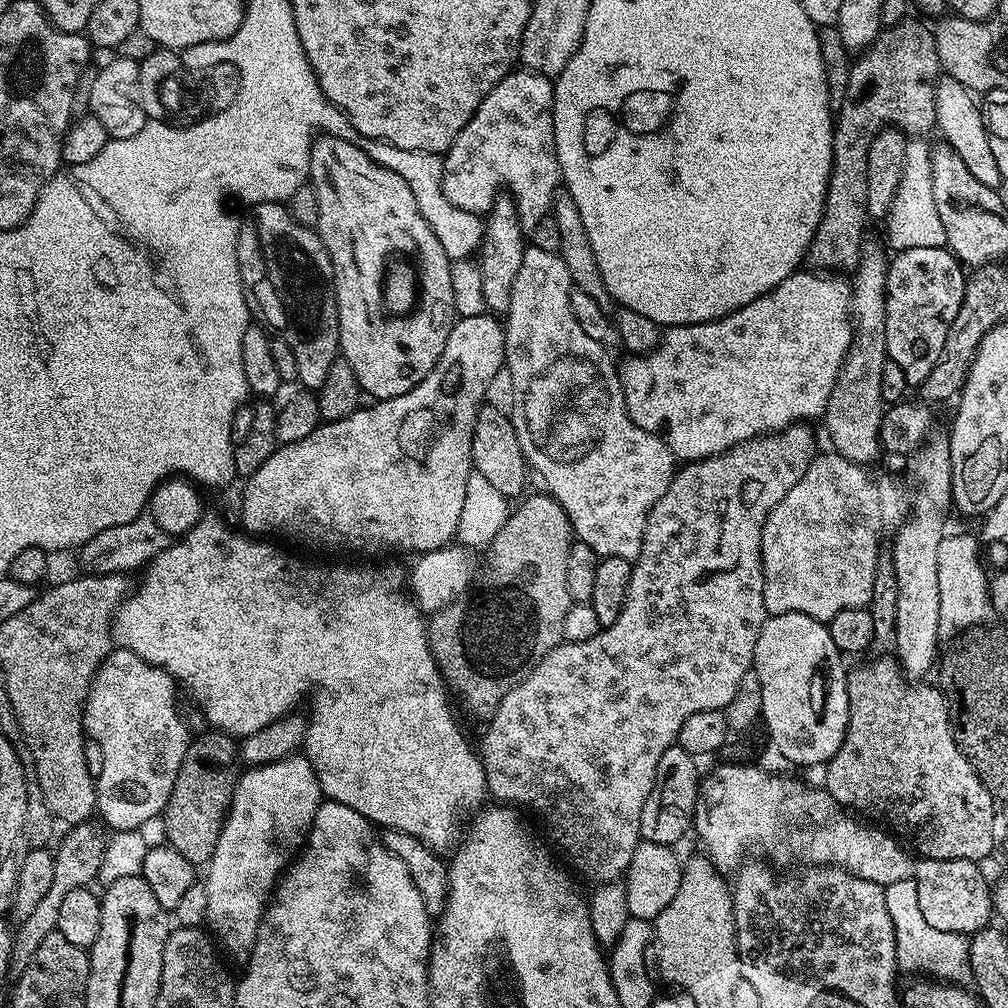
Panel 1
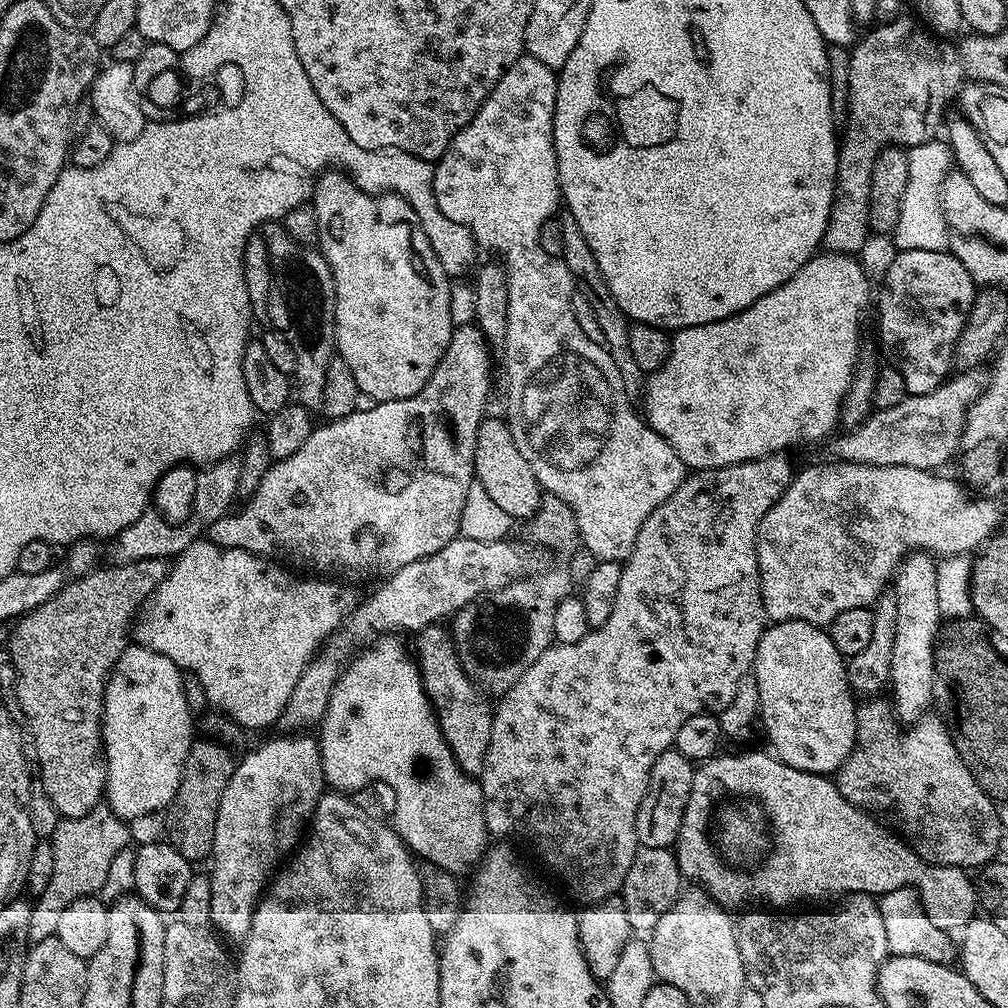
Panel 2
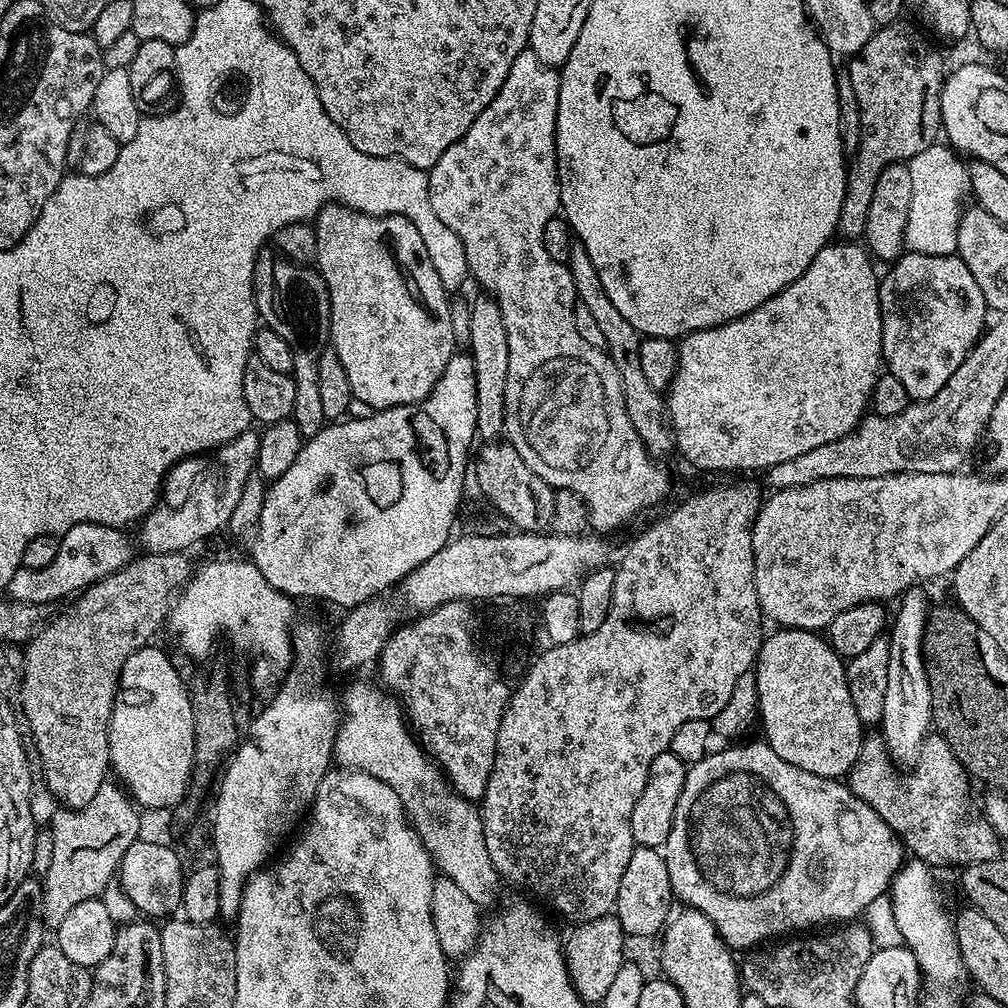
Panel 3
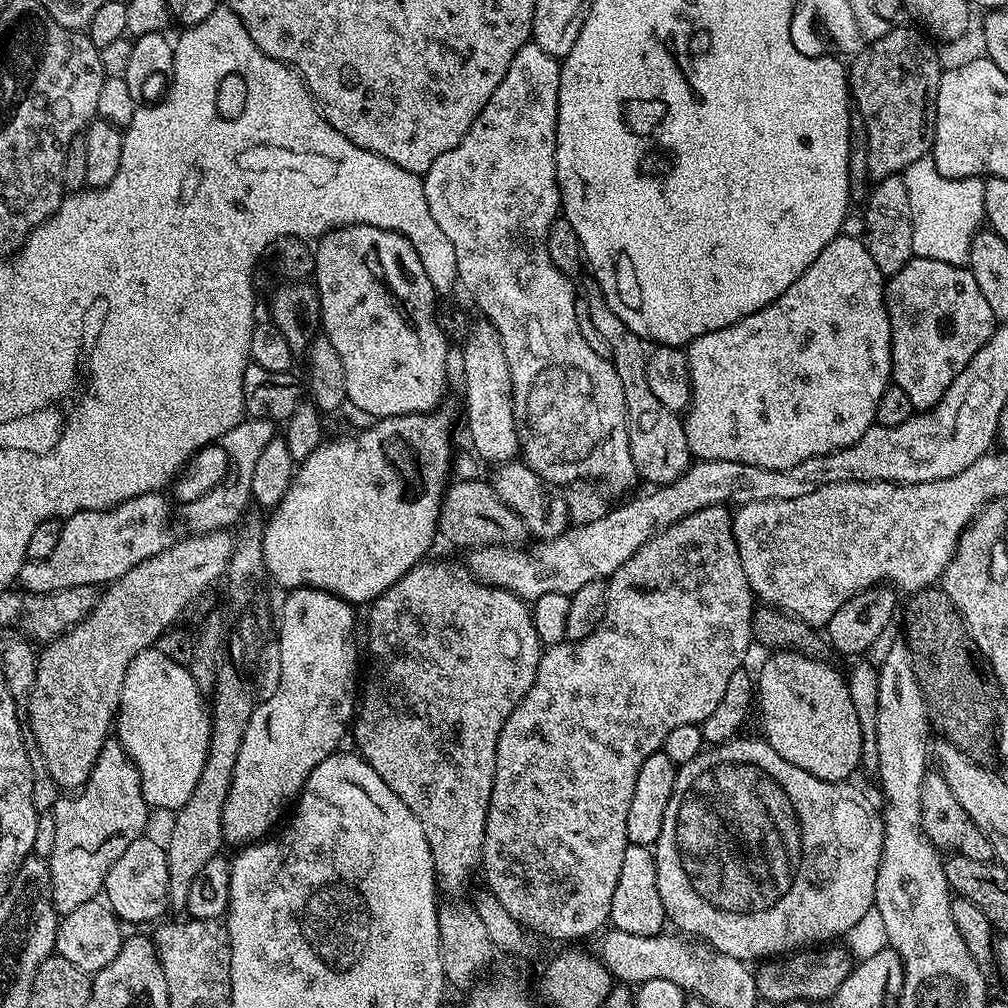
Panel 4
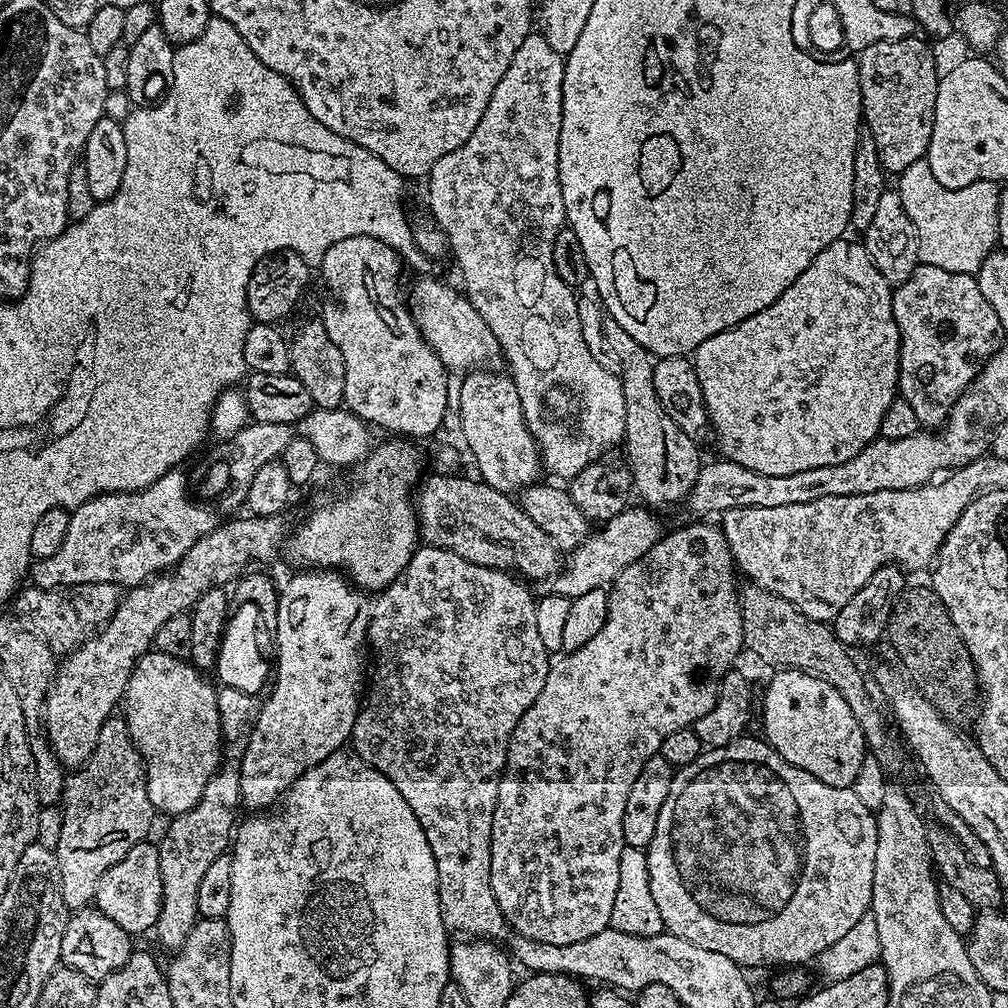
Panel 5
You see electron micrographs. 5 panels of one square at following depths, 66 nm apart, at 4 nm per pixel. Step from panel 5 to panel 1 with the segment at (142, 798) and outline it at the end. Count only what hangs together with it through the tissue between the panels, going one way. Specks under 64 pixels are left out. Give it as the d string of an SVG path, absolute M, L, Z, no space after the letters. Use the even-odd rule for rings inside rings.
M85 822L69 827L68 832L59 840L54 848L56 861L54 862L54 882L50 882L50 891L40 899L39 905L24 920L19 921L12 938L12 966L10 969L13 977L22 974L26 966L30 966L30 958L42 946L46 934L56 931L58 922L58 910L62 910L62 898L70 894L70 890L87 888L97 879L99 867L102 866L102 858L106 841L105 833L102 834L95 828L95 823Z

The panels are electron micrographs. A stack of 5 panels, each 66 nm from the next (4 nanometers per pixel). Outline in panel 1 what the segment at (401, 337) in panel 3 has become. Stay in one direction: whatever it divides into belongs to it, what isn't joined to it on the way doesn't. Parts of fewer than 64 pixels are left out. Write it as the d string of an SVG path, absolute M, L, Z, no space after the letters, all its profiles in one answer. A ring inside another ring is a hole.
M321 135L312 145L308 174L314 194L318 194L318 222L315 229L319 232L322 242L330 254L330 262L334 266L340 356L346 362L350 362L350 370L354 370L361 389L367 395L369 392L372 398L376 400L398 398L402 394L414 390L414 386L418 386L418 382L422 382L422 378L426 378L426 374L430 374L430 370L434 370L442 350L446 350L446 338L450 338L450 330L457 319L456 307L454 306L454 286L450 282L452 261L448 259L446 250L442 250L442 242L438 242L438 238L434 234L434 230L430 230L426 218L422 218L422 210L418 210L414 190L410 190L406 178L402 178L394 170L381 168L380 165L374 163L363 147L360 149L358 145L351 144L348 138L344 136Z

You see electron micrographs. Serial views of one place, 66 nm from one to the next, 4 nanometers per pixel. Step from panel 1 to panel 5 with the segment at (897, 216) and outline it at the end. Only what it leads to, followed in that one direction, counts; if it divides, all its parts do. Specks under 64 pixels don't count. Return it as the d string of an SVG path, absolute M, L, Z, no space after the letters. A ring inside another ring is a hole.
M927 159L916 160L910 166L906 166L906 170L899 173L898 180L900 180L898 191L902 198L902 206L906 206L906 214L910 214L910 222L914 222L920 263L939 266L941 270L975 274L984 259L998 244L996 235L1001 189L990 180L979 180L965 188L943 188L934 178Z

